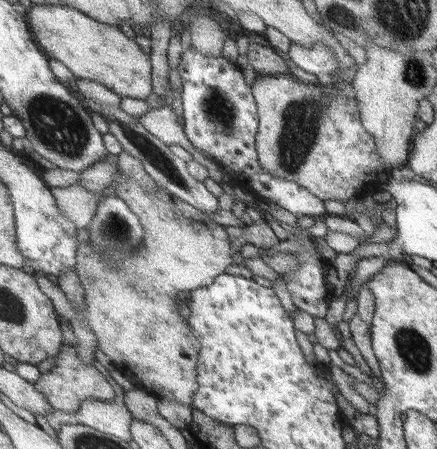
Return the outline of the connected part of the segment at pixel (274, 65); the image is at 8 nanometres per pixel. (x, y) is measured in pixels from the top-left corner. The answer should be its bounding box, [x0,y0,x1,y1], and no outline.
[247,42,293,76]

